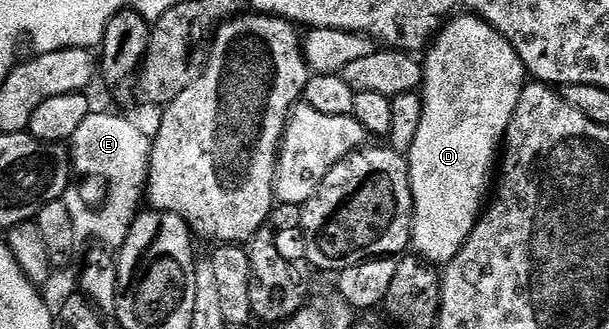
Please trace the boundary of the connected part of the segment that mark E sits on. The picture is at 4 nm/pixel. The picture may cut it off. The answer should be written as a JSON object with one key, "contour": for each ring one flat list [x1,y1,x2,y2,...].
{"contour":[[93,113,78,125,78,133,70,140,70,158,72,160,72,178,64,190,64,204,70,212,70,221,74,221,77,236,93,235,97,244,108,249,118,249,126,241,132,223,142,207,148,185,148,162,152,152,152,139,136,123,123,119,120,115,99,115]]}

